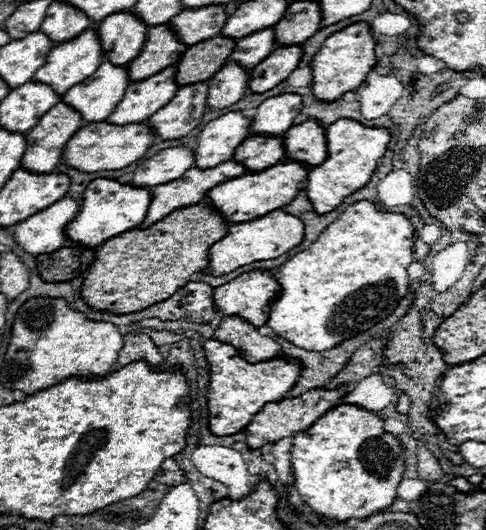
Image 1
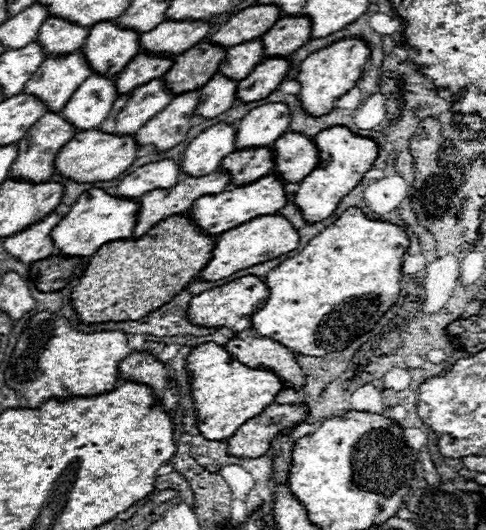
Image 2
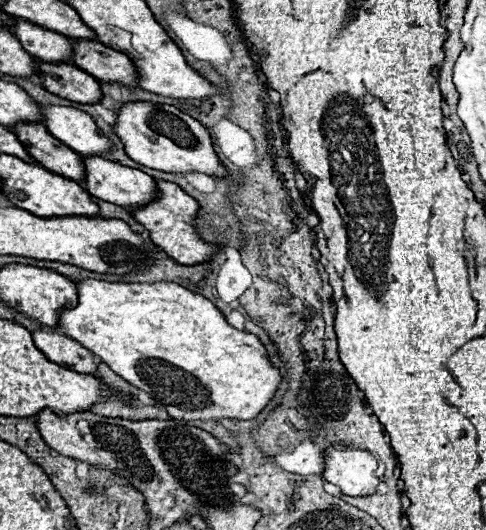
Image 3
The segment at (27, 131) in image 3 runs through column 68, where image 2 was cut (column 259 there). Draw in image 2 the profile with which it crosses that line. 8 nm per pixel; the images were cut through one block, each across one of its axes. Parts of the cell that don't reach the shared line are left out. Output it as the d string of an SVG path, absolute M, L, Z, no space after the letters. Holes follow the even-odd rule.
M254 148L254 152L232 152L222 160L222 172L230 174L232 186L246 186L260 180L274 168L270 148Z

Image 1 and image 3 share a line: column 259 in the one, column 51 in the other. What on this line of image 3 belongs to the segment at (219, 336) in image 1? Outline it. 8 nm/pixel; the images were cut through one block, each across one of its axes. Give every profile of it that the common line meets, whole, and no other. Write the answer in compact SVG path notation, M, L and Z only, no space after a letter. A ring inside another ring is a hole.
M34 330L32 338L34 338L34 344L46 354L48 360L52 360L60 366L68 366L74 372L98 374L94 354L88 352L76 340L72 340L64 334L46 332L46 330Z

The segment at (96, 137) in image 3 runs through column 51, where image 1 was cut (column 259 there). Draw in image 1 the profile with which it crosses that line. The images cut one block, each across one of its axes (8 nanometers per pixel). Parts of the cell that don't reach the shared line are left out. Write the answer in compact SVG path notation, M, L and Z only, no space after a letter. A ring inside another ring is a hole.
M280 94L264 100L254 114L252 120L252 134L270 134L280 136L292 128L294 120L302 110L302 96L300 94Z

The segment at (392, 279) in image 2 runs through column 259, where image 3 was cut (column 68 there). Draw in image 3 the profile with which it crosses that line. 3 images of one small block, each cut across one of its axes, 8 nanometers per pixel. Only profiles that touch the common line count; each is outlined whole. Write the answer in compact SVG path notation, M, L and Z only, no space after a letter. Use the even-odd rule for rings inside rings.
M78 280L78 306L62 312L58 328L102 358L118 376L148 392L164 404L176 420L252 420L274 398L282 376L268 360L268 352L258 336L232 328L224 314L204 296L194 294L174 282L126 284L104 280Z

